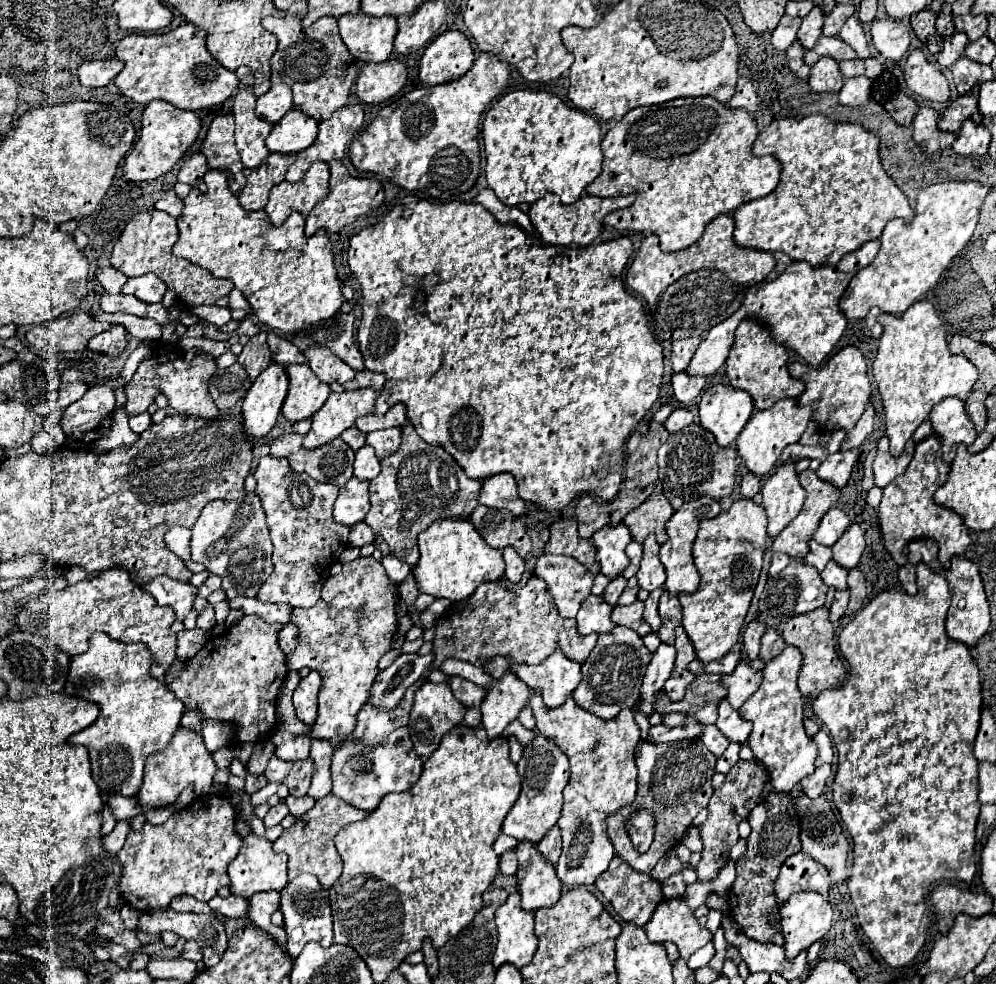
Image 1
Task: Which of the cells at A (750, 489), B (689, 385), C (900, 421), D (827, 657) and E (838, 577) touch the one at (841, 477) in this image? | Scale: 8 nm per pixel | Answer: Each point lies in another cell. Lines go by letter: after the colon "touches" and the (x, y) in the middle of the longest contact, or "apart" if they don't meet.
A: apart
B: apart
C: apart
D: apart
E: apart

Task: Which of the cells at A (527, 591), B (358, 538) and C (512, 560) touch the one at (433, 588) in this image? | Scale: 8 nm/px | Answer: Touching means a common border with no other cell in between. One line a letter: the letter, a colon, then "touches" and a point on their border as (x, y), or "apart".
A: touches (474, 591)
B: apart
C: touches (503, 562)

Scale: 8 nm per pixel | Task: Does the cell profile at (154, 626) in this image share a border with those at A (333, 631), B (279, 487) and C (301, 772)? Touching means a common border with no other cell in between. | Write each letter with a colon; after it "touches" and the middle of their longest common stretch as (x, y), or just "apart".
A: apart
B: apart
C: apart

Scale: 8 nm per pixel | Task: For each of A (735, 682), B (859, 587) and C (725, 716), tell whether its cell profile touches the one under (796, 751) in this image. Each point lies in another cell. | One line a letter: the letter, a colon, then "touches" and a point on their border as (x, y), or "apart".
A: touches (754, 692)
B: apart
C: touches (748, 721)

